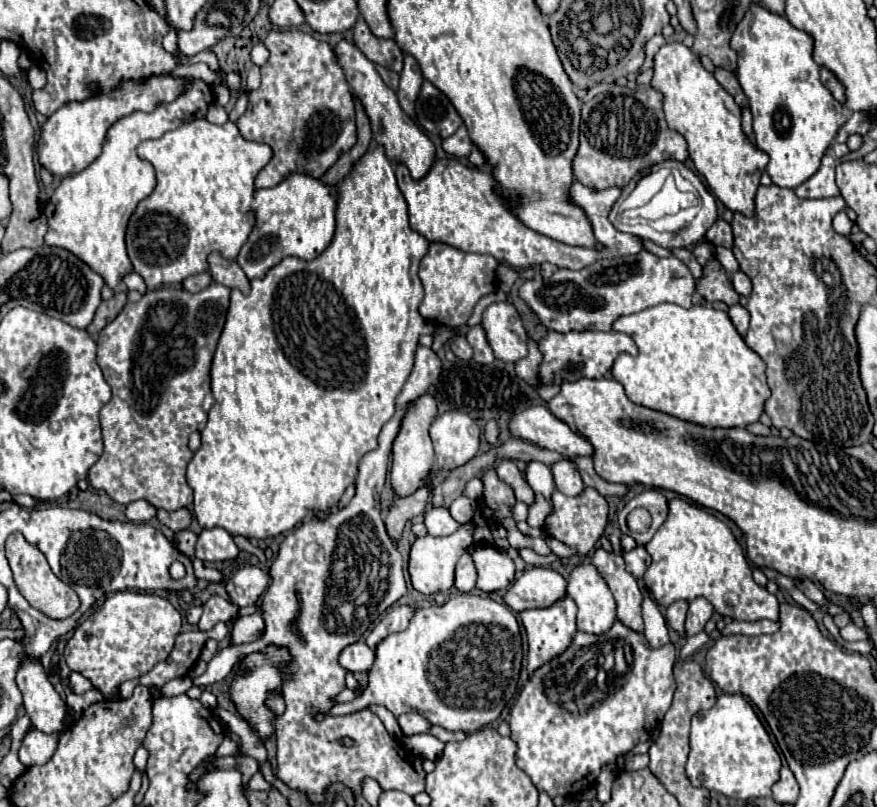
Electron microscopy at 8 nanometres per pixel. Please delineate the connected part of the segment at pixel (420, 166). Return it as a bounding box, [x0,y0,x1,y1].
[335,39,435,179]

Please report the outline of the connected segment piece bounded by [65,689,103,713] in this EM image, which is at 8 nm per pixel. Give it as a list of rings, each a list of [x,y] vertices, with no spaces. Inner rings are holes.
[[[91,689],[91,691],[87,691],[87,693],[83,693],[83,695],[77,695],[77,693],[71,693],[71,695],[67,695],[67,705],[75,711],[75,713],[83,713],[87,707],[91,707],[93,703],[97,703],[97,701],[103,701],[103,695],[99,693],[99,691],[95,691],[95,689]]]

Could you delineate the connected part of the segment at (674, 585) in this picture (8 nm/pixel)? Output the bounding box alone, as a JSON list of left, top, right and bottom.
[643,499,779,621]

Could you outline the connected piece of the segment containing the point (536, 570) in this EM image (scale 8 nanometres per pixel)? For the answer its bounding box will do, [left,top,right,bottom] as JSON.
[505,567,567,611]

